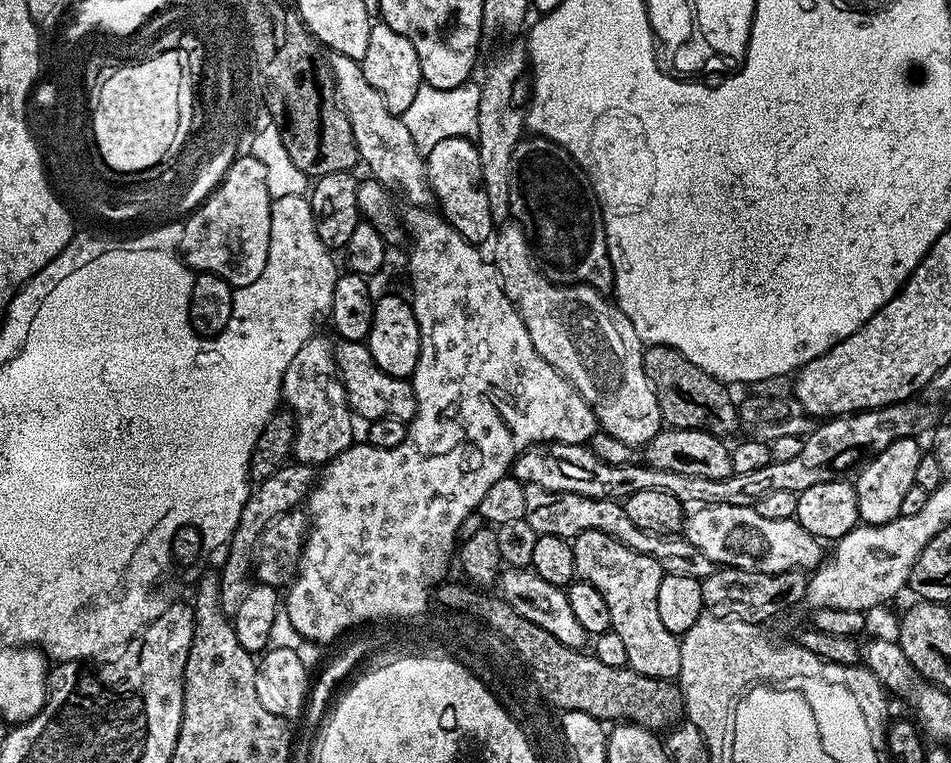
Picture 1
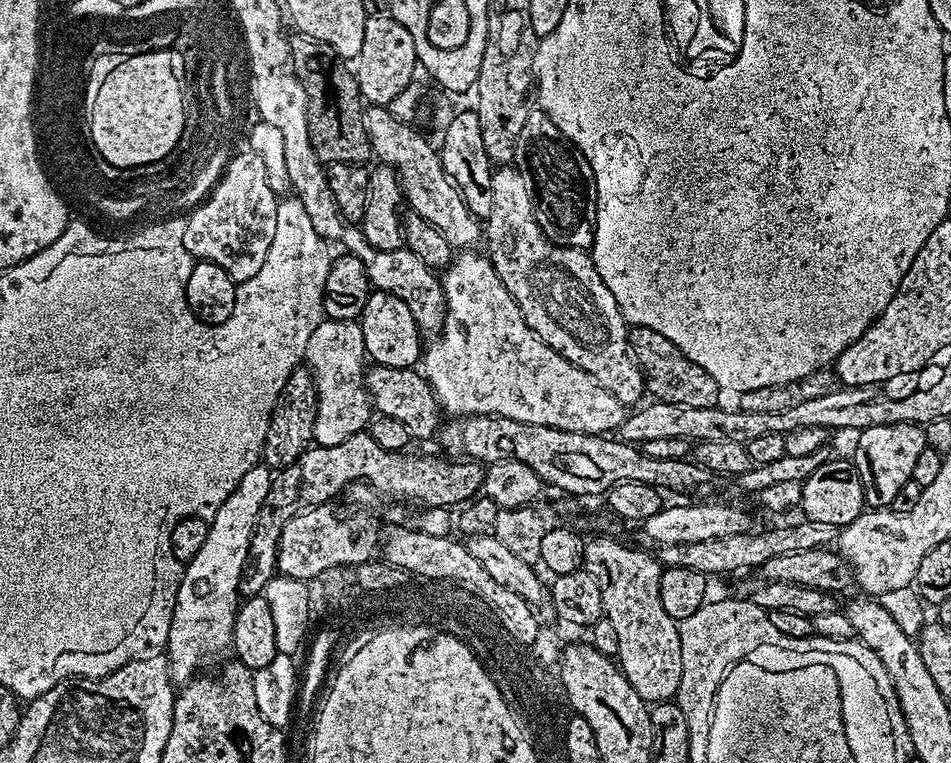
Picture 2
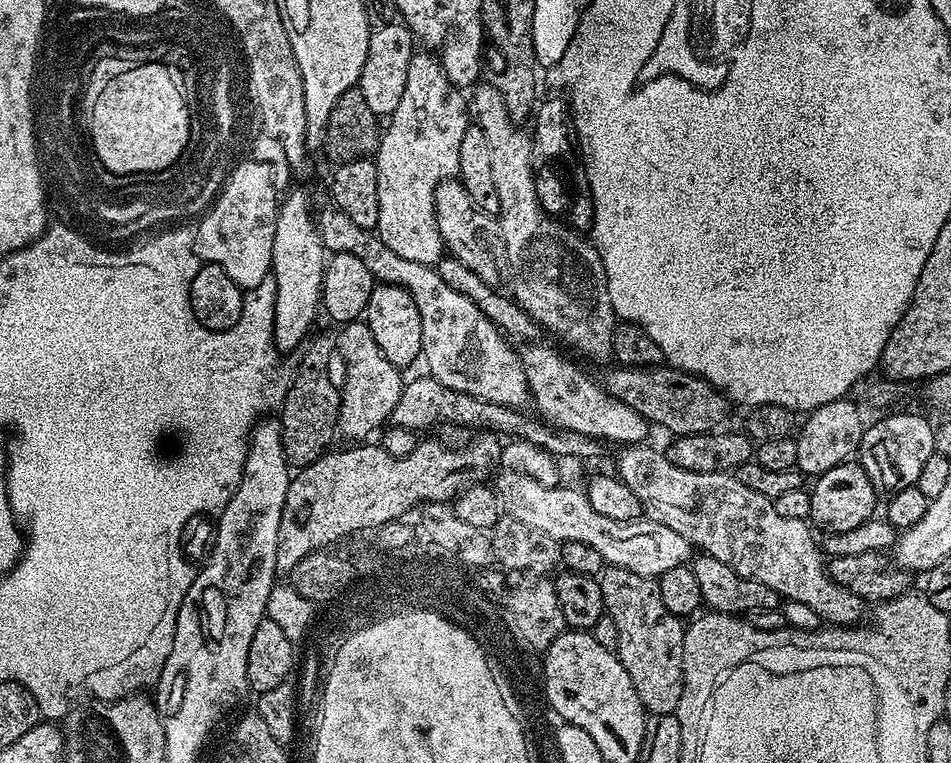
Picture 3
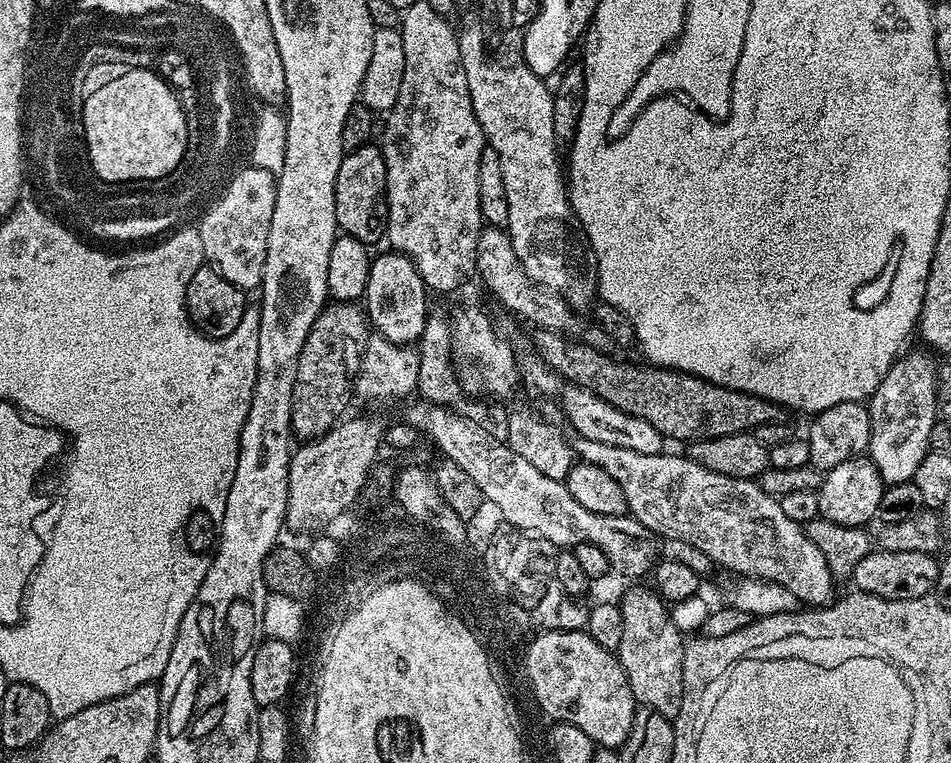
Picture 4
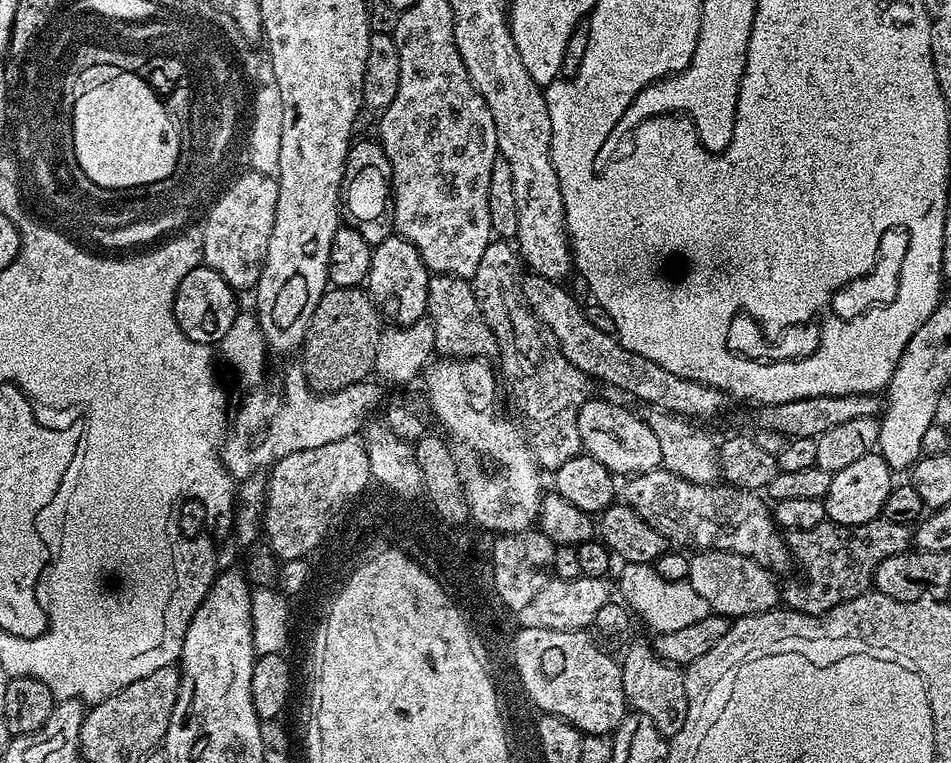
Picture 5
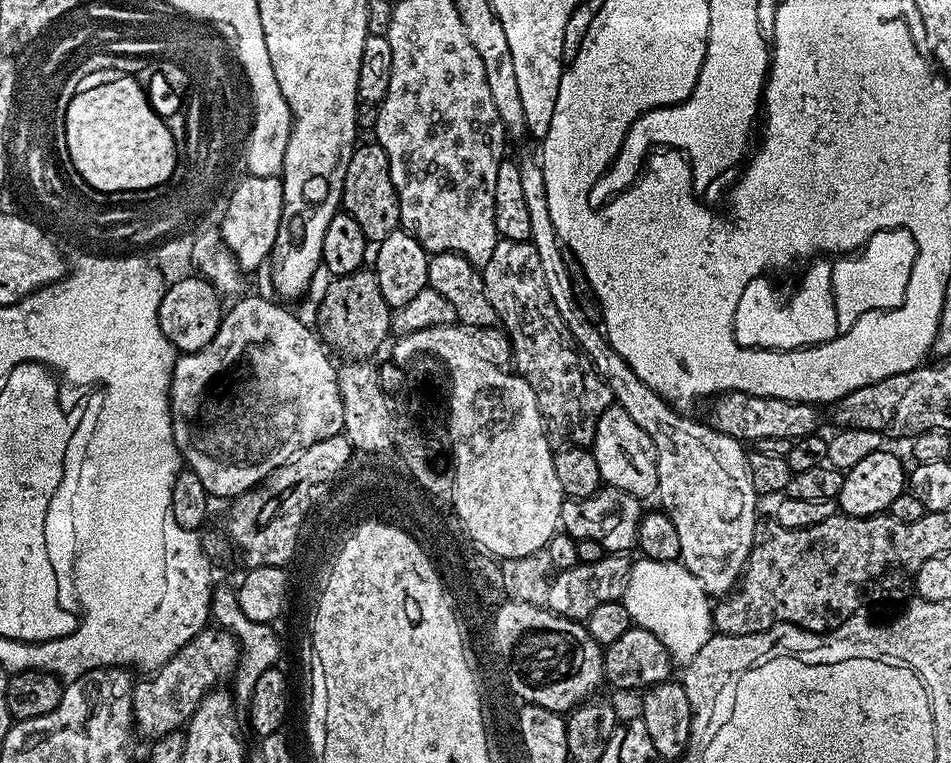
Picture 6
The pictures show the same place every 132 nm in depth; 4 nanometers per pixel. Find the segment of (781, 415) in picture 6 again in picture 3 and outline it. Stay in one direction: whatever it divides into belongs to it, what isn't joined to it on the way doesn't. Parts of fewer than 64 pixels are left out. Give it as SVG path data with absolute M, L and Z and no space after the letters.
M459 179L443 180L434 190L434 210L438 218L438 230L444 239L444 247L462 266L474 270L482 282L493 286L505 283L509 275L508 255L506 254L506 238L502 238L502 226L493 213L482 210L470 194L460 185Z

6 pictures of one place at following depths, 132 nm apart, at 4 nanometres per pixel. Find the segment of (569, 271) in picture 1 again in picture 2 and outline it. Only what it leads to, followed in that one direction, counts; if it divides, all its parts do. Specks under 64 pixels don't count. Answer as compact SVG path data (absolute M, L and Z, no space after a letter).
M529 111L522 134L518 134L514 164L530 181L536 220L549 240L567 242L574 248L591 249L596 233L594 170L590 170L590 162L569 140L565 140L562 130L550 122L546 113Z

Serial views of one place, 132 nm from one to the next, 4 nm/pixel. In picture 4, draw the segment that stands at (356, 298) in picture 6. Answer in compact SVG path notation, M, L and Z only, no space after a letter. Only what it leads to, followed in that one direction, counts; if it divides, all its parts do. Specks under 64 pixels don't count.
M328 302L324 309L314 318L314 326L310 326L310 334L302 346L302 354L298 358L298 374L294 382L292 395L292 434L299 441L317 440L326 435L334 425L339 424L348 408L348 399L354 396L354 380L348 376L348 364L344 361L344 340L363 342L370 335L370 321L365 309L356 302Z

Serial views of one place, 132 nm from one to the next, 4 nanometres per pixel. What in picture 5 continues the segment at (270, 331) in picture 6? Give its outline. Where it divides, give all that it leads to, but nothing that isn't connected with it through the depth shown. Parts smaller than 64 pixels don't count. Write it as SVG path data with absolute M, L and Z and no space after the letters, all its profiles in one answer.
M241 311L234 318L234 326L226 330L226 338L220 340L218 352L222 360L224 355L225 362L236 371L237 378L252 388L245 394L240 409L237 412L235 409L230 431L220 451L220 461L233 478L255 476L261 470L271 469L276 461L286 458L286 454L314 450L314 446L326 446L326 442L338 442L338 438L357 435L369 423L368 415L376 407L381 407L380 392L372 382L351 384L337 392L314 392L300 366L285 374L284 393L280 400L266 389L256 388L264 380L266 345L260 321L251 311Z

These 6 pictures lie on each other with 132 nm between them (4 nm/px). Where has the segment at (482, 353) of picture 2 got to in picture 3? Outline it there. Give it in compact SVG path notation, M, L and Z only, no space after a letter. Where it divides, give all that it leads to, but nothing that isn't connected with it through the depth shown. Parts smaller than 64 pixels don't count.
M532 342L528 349L520 352L520 361L524 364L530 400L541 417L548 424L560 430L577 432L601 442L613 440L616 446L627 446L647 441L650 425L626 402L618 402L610 393L605 392L576 364L571 364L564 356L559 356L552 348L543 348L540 342Z

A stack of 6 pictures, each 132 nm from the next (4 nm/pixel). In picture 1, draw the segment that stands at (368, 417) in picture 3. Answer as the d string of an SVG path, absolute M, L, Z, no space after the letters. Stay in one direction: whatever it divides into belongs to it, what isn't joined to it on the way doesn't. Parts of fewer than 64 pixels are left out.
M314 334L307 340L302 350L294 354L290 366L286 366L280 395L287 411L296 420L296 436L291 455L299 463L323 466L354 443L354 413L348 406L344 383L337 375L333 341L328 341L320 334Z

